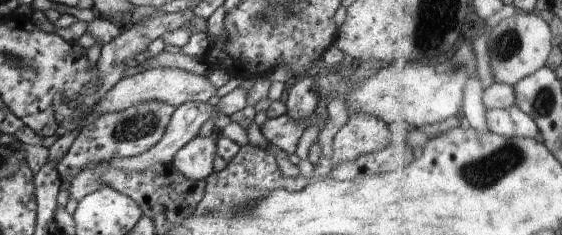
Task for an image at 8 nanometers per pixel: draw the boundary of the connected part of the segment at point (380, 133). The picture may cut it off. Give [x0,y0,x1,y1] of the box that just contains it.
[333,112,391,166]

